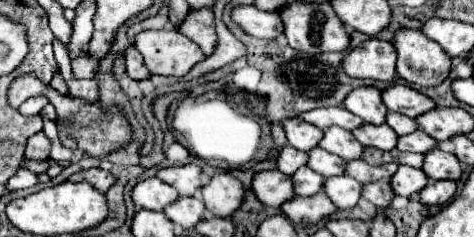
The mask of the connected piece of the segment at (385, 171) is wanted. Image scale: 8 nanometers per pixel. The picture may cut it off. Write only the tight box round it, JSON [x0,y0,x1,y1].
[344,159,398,183]

